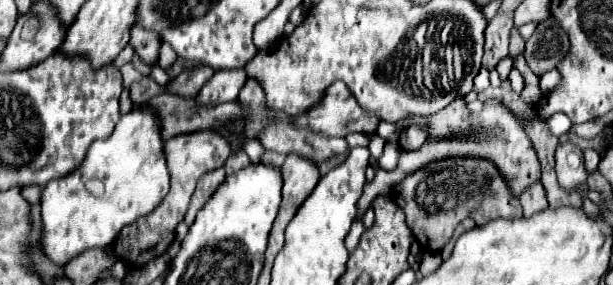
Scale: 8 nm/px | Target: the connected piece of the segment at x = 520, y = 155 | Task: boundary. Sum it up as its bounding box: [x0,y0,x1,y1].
[355,101,541,221]

